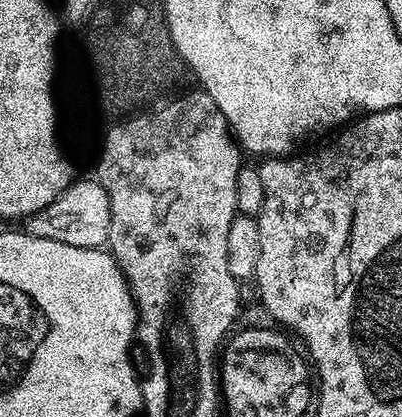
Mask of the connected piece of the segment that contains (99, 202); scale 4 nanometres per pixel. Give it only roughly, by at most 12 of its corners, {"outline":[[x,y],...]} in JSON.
{"outline":[[74,180],[24,232],[67,247],[108,246],[100,181]]}

